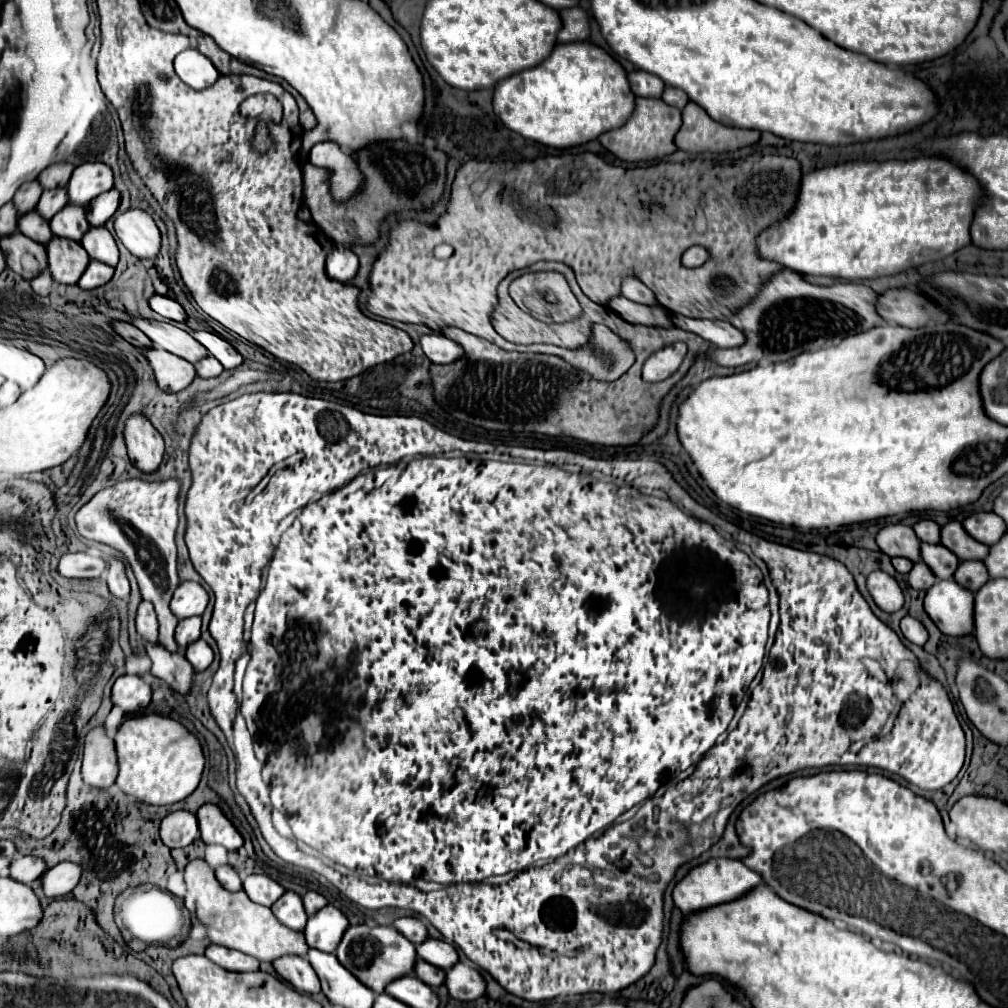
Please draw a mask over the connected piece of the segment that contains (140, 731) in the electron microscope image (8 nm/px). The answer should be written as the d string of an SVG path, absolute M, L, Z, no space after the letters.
M156 713L126 719L114 735L118 755L116 785L126 793L148 805L172 805L188 795L200 783L204 771L204 755L198 739L180 723Z

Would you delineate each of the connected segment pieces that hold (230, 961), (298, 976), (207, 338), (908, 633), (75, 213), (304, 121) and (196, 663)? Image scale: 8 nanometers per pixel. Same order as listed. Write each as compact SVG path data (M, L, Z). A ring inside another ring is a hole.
M210 945L206 949L206 957L228 971L256 971L260 965L258 959L254 959L246 953L240 953L240 951L228 949L228 947L218 947L218 945Z
M284 955L276 961L272 961L272 967L276 973L288 981L296 991L306 993L306 995L316 995L320 993L320 979L312 965L298 955Z
M192 331L192 335L198 343L206 345L208 353L212 357L216 357L224 365L224 369L234 369L242 363L242 355L228 341L224 341L222 337L218 337L210 331Z
M910 615L902 617L902 621L900 621L900 629L902 629L904 637L906 637L908 641L916 643L916 645L924 645L926 639L928 639L928 631L924 629L924 625L922 625L918 619L910 617Z
M68 203L66 209L62 209L62 213L56 213L52 217L50 227L52 227L52 233L58 237L80 241L90 229L90 223L86 221L86 209Z
M304 99L298 101L298 107L300 107L300 125L304 127L304 131L310 131L316 127L316 117L312 113L312 109L308 107L308 103Z
M198 639L198 641L190 643L190 647L186 647L184 657L190 661L194 673L200 673L200 671L208 669L208 665L214 659L214 653L212 653L212 649L202 639Z

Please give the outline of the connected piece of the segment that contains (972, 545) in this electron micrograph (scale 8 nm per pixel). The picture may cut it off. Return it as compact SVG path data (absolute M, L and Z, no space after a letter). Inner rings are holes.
M950 521L950 523L942 525L940 543L944 547L948 547L960 561L966 561L966 559L982 561L982 557L986 557L986 549L988 549L986 545L974 541L958 521Z

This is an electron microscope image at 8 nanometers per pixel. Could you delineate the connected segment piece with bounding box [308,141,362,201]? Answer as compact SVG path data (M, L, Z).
M316 143L310 151L308 161L316 167L330 169L330 181L336 201L352 197L362 185L358 165L354 165L354 159L348 153L344 153L336 143Z

